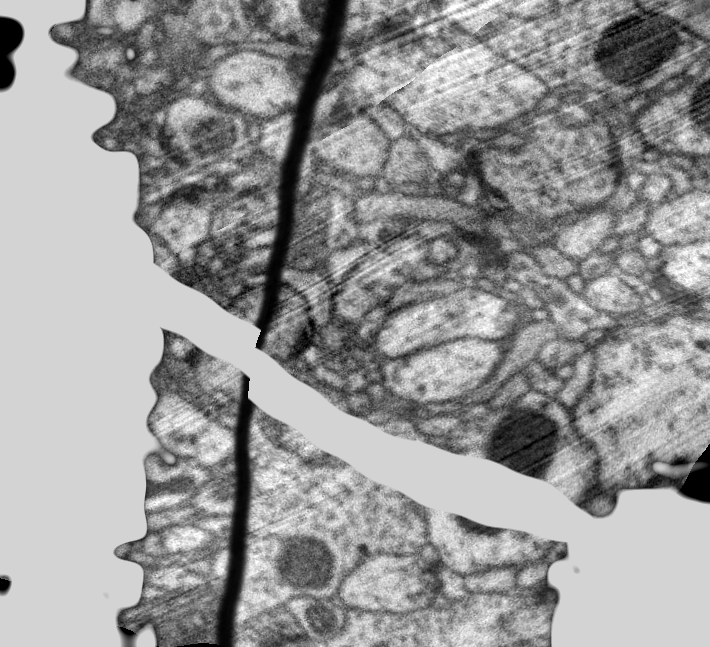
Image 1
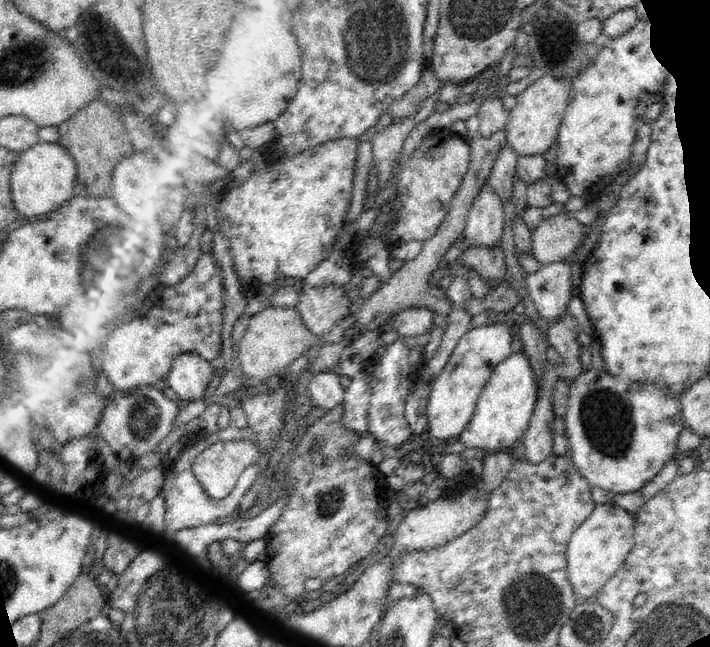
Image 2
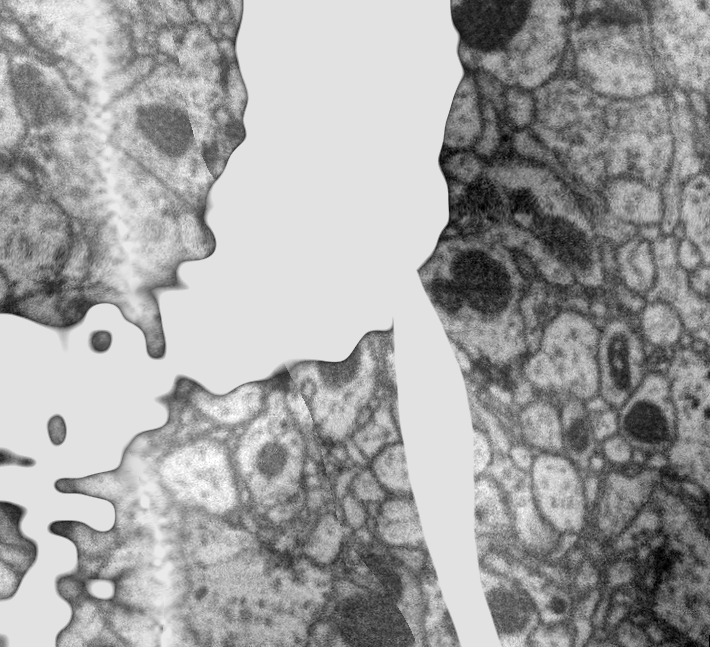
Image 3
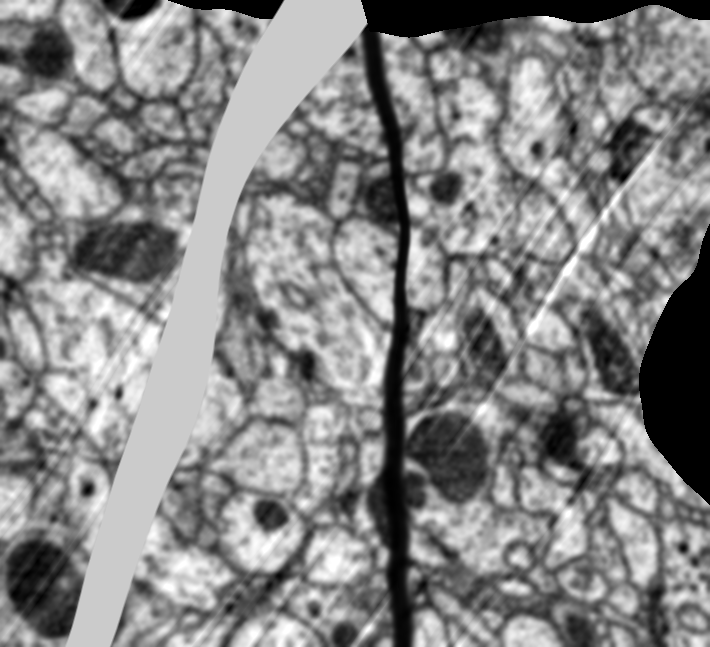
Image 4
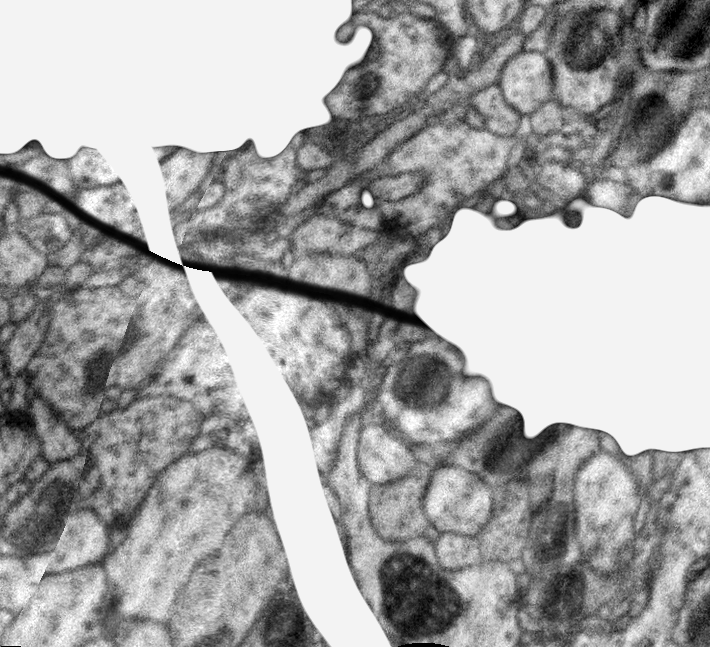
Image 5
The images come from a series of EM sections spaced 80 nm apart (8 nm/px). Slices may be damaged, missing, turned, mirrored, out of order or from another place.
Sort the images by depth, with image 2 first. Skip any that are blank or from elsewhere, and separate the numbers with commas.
2, 1, 5, 3, 4

